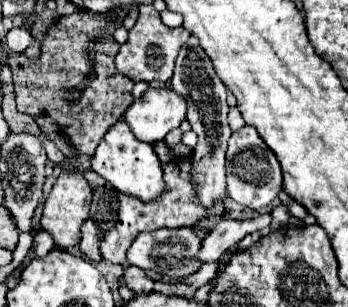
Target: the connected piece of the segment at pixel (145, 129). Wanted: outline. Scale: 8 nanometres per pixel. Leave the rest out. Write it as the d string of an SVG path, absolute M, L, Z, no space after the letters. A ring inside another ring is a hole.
M147 89L123 113L123 121L131 127L139 141L155 143L179 127L185 119L185 99L173 89Z

